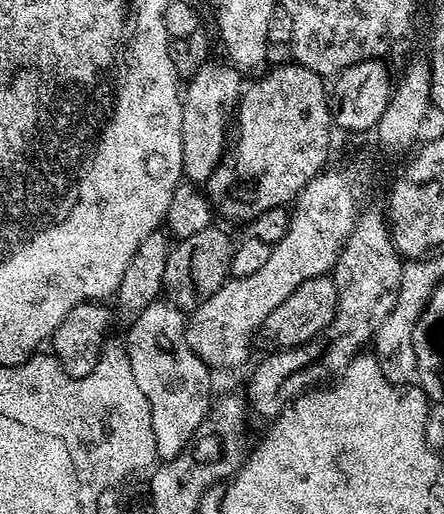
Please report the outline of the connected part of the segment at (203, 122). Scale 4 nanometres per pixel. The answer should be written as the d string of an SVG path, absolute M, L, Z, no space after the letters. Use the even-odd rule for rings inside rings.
M199 63L194 75L189 77L182 96L182 174L189 183L202 186L219 171L218 163L222 160L222 147L226 144L226 118L235 111L244 91L243 73L233 64Z

